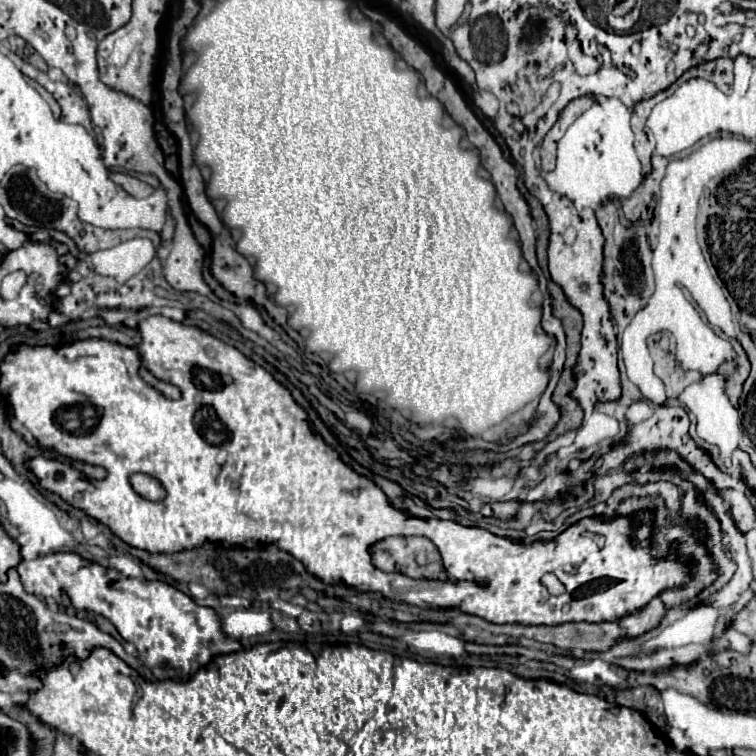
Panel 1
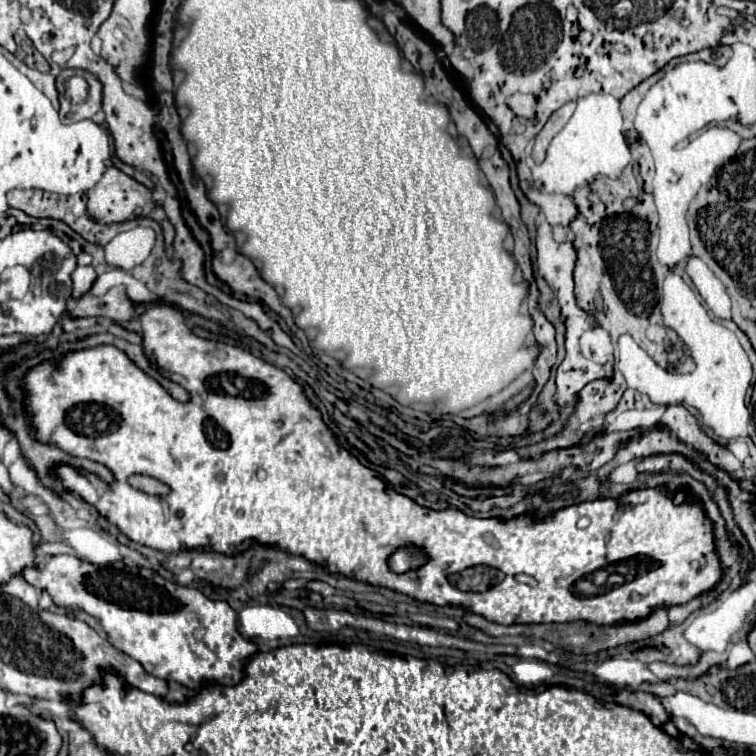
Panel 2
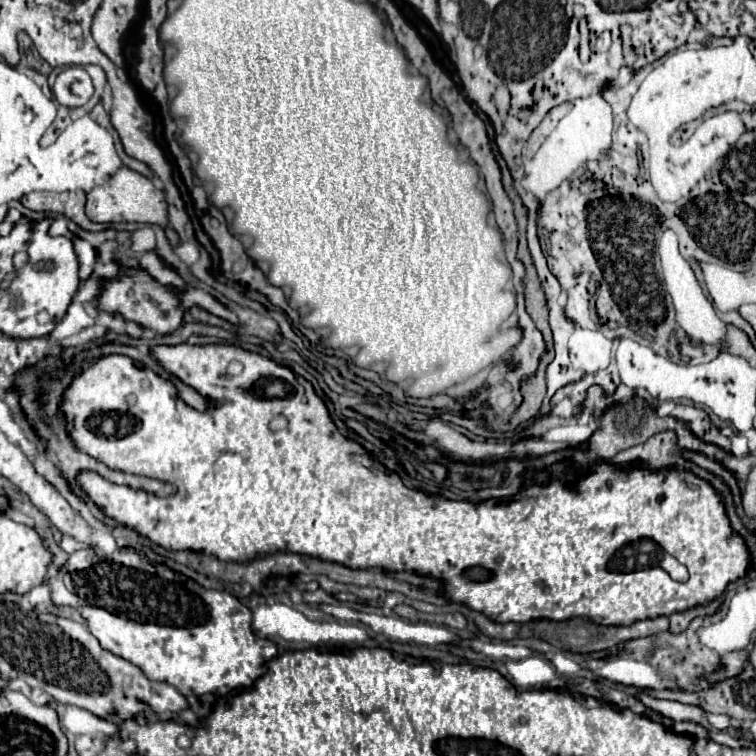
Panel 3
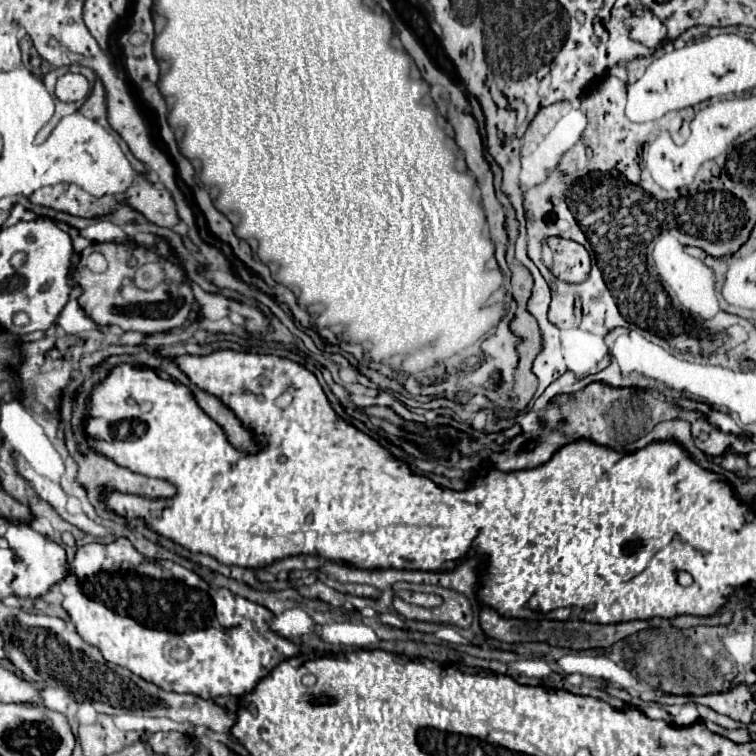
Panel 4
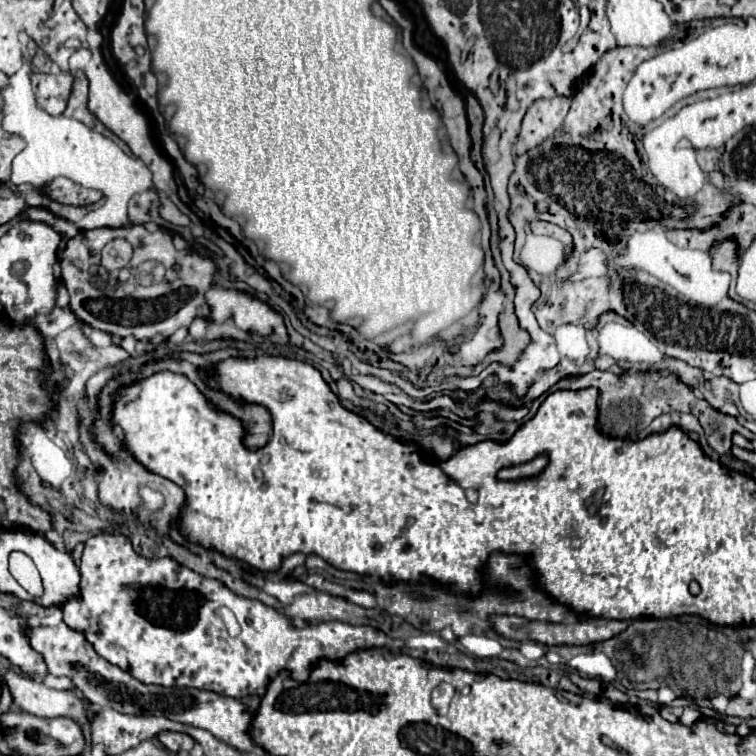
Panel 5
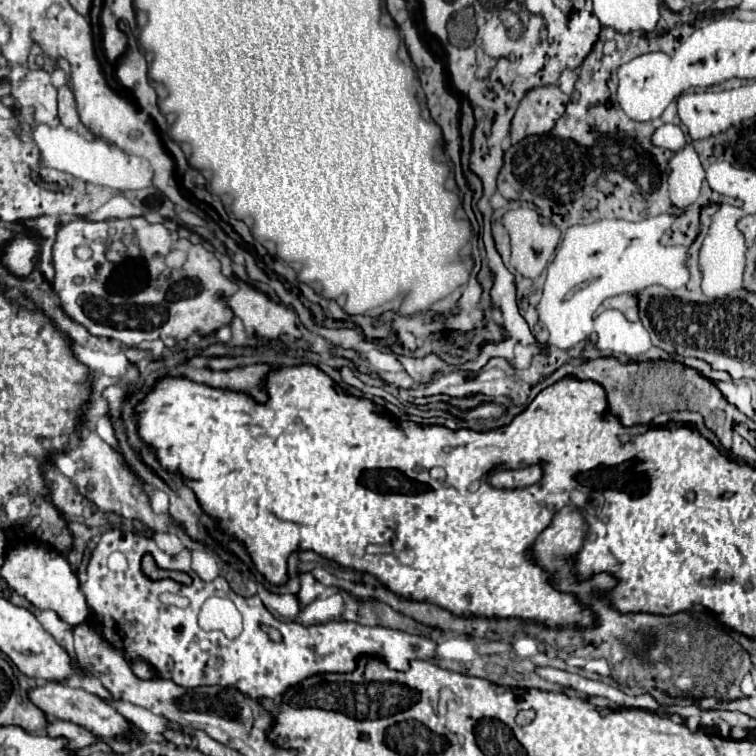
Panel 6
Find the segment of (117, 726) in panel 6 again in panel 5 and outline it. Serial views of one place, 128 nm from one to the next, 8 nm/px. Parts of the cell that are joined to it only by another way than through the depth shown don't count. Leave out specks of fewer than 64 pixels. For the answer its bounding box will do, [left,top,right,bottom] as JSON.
[4,670,86,720]

